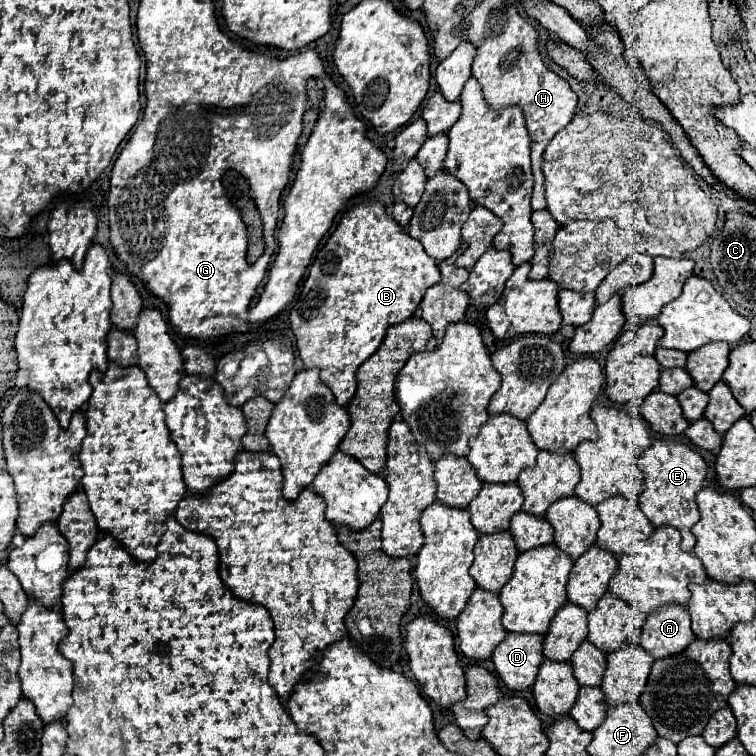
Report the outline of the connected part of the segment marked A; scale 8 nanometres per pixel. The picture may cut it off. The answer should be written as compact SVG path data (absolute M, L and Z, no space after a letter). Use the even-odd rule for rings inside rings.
M668 603L652 611L642 627L642 647L654 657L668 657L668 653L680 653L694 633L690 629L688 609L680 603Z

